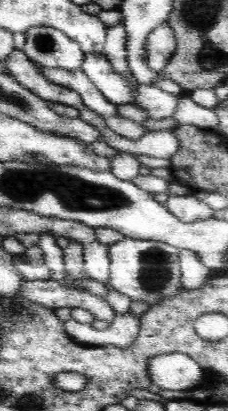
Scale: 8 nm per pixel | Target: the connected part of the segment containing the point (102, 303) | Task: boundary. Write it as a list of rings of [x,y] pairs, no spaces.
[[[52,279],[30,280],[22,282],[16,295],[44,307],[58,308],[84,308],[94,315],[94,318],[108,321],[110,325],[115,317],[112,306],[102,297],[75,286],[72,281],[58,283]]]

